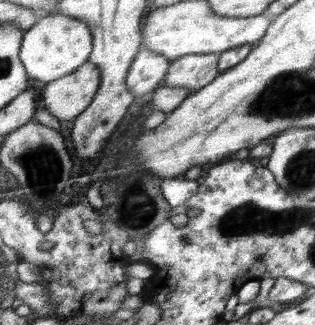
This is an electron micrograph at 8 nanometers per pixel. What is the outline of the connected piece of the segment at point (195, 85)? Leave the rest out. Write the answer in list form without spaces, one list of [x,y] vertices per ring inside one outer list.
[[[218,53],[191,54],[171,60],[170,71],[162,85],[188,88],[190,93],[206,87],[218,75]]]

